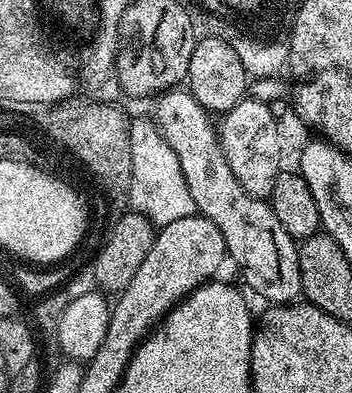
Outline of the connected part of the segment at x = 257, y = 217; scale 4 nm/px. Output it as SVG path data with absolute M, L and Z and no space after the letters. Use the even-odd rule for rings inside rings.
M179 87L158 94L154 101L155 126L165 143L173 147L177 163L181 163L181 175L185 175L185 183L189 183L189 195L193 195L196 210L217 223L227 240L228 258L243 268L248 287L260 293L271 305L298 302L303 292L298 244L288 235L285 227L277 223L277 215L273 215L270 204L262 196L245 191L245 187L237 183L237 175L233 175L233 167L229 167L219 142L212 114L199 106L190 91Z

